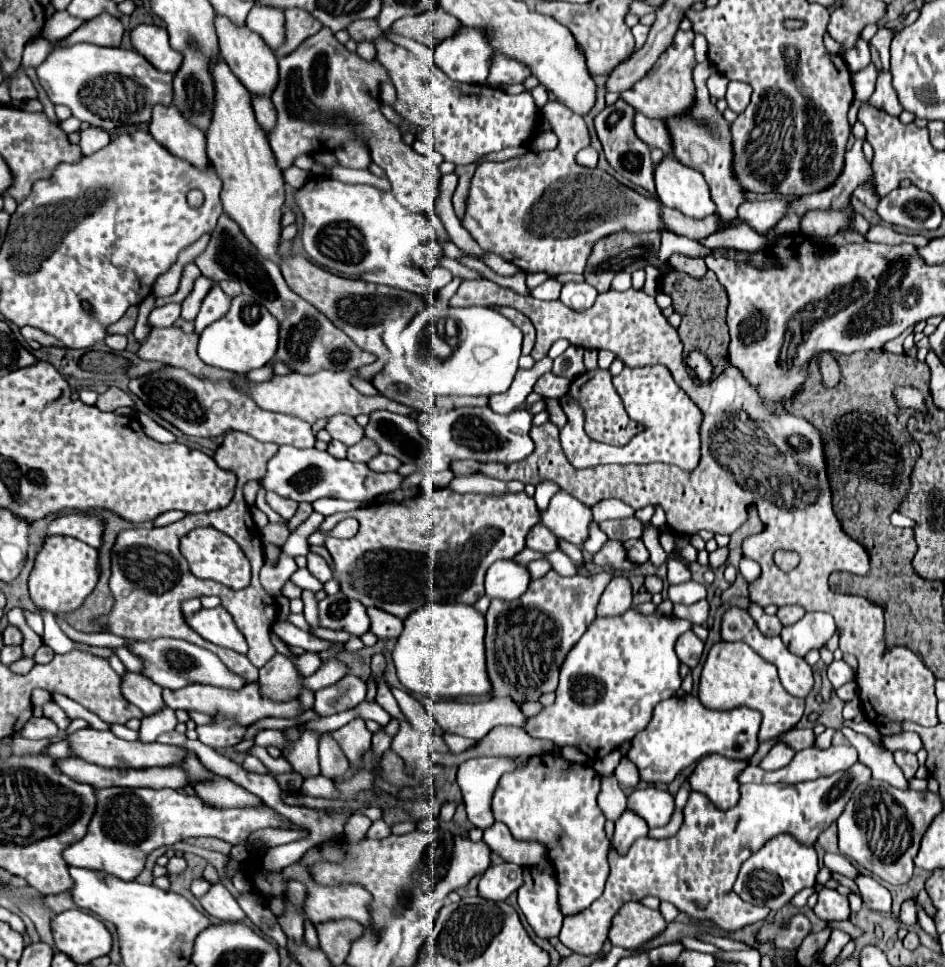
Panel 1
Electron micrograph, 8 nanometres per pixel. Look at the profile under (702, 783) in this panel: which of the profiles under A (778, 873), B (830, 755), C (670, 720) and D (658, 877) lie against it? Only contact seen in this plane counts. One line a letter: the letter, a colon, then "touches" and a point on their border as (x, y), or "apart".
A: apart
B: touches (739, 773)
C: touches (721, 756)
D: touches (713, 802)

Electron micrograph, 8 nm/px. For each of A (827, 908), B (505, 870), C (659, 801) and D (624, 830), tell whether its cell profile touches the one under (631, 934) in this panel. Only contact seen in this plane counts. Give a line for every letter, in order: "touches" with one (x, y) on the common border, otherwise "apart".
A: apart
B: apart
C: apart
D: apart

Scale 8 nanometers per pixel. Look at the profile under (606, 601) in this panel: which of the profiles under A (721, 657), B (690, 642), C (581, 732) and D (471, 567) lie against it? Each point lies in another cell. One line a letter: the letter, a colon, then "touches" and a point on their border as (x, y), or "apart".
A: apart
B: apart
C: touches (615, 615)
D: apart

